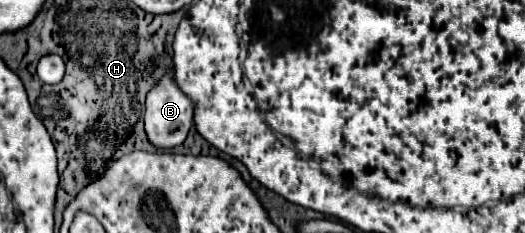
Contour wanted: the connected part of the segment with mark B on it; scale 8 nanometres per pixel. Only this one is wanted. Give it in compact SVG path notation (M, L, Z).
M167 74L147 94L147 104L145 104L145 132L147 132L149 140L157 148L179 146L187 138L187 134L189 134L189 130L193 126L193 114L195 114L193 100L179 88L177 80Z

